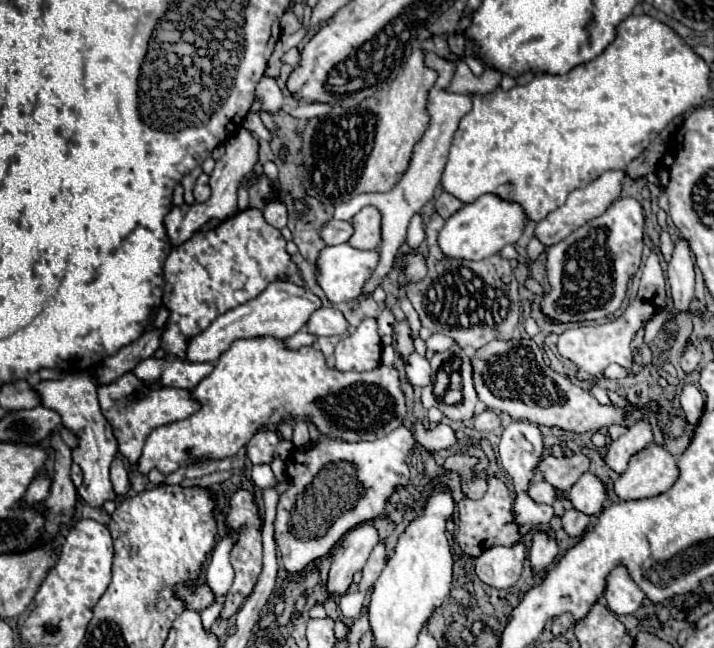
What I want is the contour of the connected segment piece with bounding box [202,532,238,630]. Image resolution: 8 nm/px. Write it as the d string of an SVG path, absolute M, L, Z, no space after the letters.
M232 532L228 536L224 536L214 552L212 552L212 560L210 560L210 566L206 568L206 582L210 586L210 590L214 592L214 606L212 608L206 608L202 612L202 622L208 628L212 628L212 624L216 622L222 606L224 606L224 600L226 600L226 592L230 590L232 586L232 580L234 580L234 568L230 564L230 552L232 552L232 546L236 544L238 540L238 532Z

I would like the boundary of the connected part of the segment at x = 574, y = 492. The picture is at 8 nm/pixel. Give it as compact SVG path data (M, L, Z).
M584 472L578 482L570 488L568 492L568 500L572 502L572 506L588 516L600 514L604 500L606 500L606 490L604 484L600 482L598 476Z

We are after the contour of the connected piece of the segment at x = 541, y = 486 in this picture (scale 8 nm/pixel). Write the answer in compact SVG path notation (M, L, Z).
M542 480L542 482L534 482L530 486L530 496L534 498L534 502L552 504L556 500L556 490L554 490L552 484L548 484L546 480Z

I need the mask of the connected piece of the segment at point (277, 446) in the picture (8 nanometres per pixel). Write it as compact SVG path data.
M260 430L250 442L248 442L248 458L252 464L270 464L276 456L282 460L288 460L290 452L294 450L292 442L282 442L274 432Z

